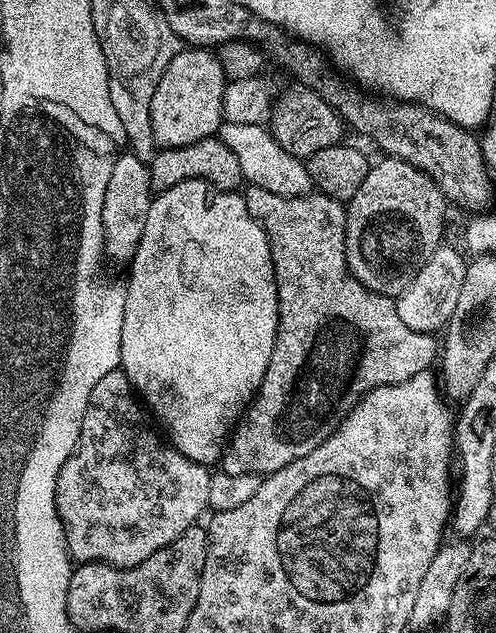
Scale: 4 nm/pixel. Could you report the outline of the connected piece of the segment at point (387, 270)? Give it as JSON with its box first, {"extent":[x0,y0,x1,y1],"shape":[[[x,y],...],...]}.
{"extent":[345,157,449,299],"shape":[[[396,157],[379,160],[383,161],[368,168],[357,195],[346,202],[345,251],[351,274],[365,288],[394,299],[413,283],[429,255],[440,248],[449,202],[425,171]]]}

